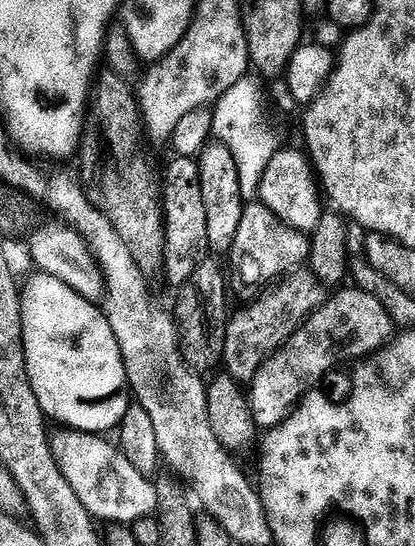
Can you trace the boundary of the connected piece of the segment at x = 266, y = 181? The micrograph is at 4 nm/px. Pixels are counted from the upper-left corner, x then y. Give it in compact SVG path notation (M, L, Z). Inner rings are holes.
M282 147L272 155L268 167L264 168L256 197L263 208L270 211L287 228L295 229L300 235L309 235L314 233L319 220L324 216L324 201L320 196L320 182L313 164L309 156L301 148L298 149Z

